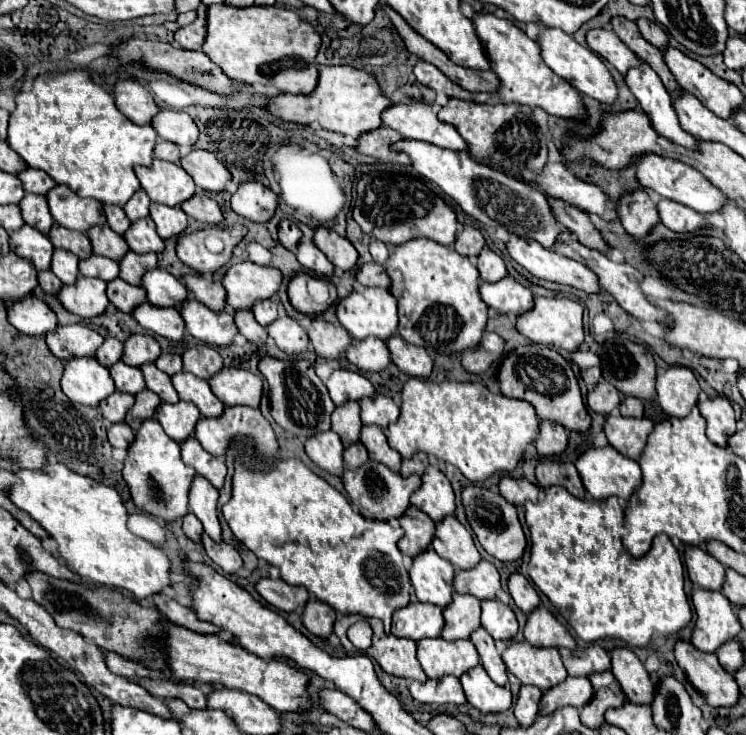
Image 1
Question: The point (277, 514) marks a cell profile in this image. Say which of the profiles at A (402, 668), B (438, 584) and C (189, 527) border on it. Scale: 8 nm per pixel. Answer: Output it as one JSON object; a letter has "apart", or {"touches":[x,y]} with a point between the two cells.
{"A":{"touches":[382,624]},"B":{"touches":[410,579]},"C":"apart"}

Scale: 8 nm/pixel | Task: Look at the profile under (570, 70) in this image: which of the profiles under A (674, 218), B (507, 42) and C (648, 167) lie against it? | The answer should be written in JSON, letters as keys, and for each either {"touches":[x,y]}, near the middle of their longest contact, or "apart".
{"A":"apart","B":{"touches":[554,71]},"C":"apart"}

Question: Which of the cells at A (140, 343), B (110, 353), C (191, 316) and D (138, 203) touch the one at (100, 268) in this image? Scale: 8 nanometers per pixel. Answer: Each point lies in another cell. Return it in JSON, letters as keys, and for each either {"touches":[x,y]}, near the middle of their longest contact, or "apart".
{"A":"apart","B":"apart","C":"apart","D":"apart"}

